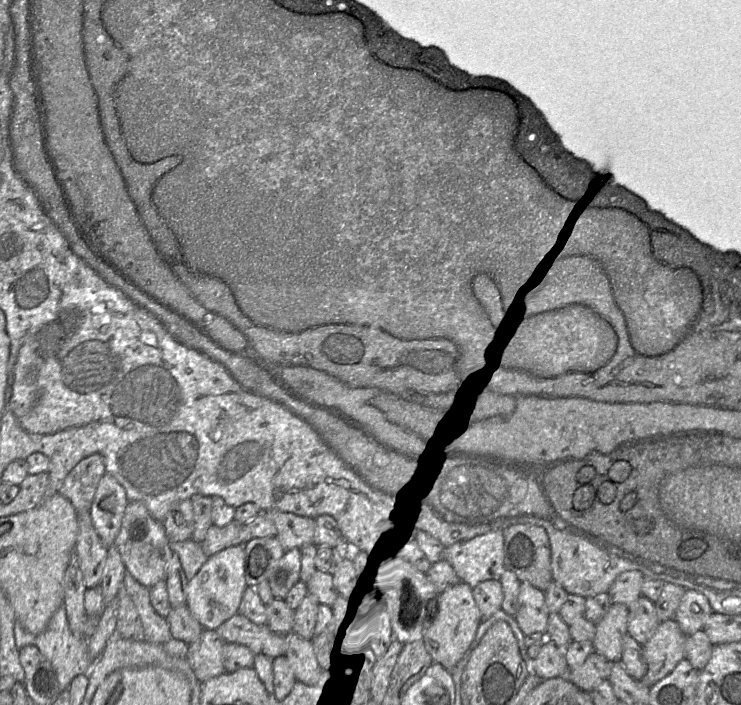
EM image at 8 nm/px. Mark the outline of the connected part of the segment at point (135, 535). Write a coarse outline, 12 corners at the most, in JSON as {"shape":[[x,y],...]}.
{"shape":[[127,503],[111,547],[150,588],[165,580],[174,552],[163,523]]}

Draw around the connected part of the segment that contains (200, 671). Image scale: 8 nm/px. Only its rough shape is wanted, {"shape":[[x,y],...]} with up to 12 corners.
{"shape":[[204,629],[186,659],[200,682],[226,672],[225,644]]}

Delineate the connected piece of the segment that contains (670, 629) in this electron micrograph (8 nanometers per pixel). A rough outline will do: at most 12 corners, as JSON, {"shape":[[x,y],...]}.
{"shape":[[674,619],[642,645],[652,687],[684,659],[685,637]]}

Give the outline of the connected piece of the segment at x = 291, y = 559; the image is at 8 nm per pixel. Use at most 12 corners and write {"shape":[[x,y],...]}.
{"shape":[[287,549],[267,579],[285,599],[300,580],[300,549]]}

